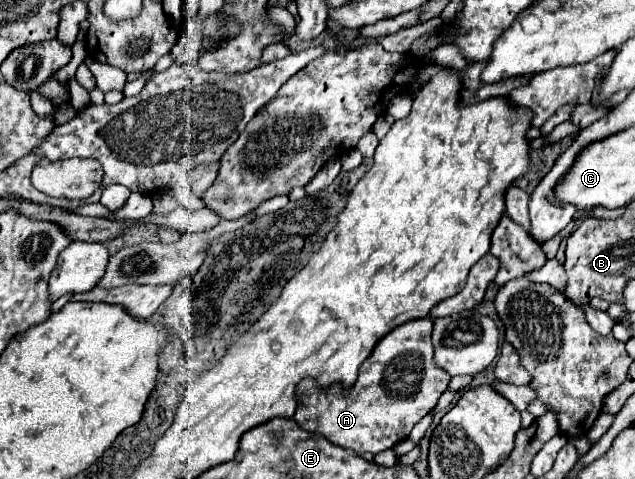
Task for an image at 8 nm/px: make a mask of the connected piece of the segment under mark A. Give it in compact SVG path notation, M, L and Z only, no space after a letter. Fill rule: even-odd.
M430 318L406 322L394 328L364 362L358 380L350 390L334 386L322 392L312 380L304 380L298 386L300 404L294 414L298 426L306 428L306 432L322 434L332 444L350 448L358 456L366 452L378 454L406 440L412 426L436 406L450 382L450 374L434 364L430 332Z

